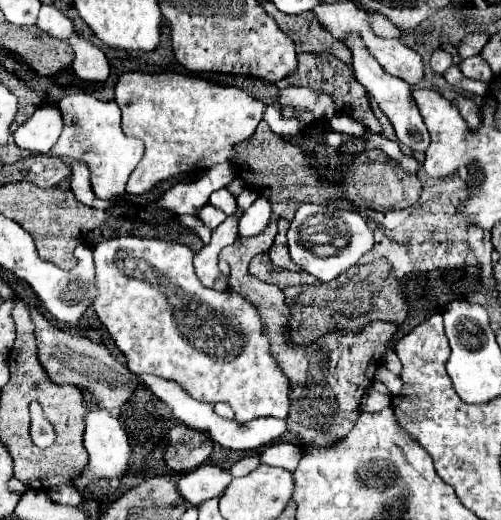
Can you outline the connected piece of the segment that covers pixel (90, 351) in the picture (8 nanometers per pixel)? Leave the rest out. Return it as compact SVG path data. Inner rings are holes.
M29 308L33 322L35 322L35 334L37 334L37 348L39 348L39 360L47 370L47 376L57 384L73 384L81 390L89 390L99 400L101 408L107 408L109 412L117 414L123 404L129 402L129 398L135 394L135 390L141 386L139 376L129 372L127 366L117 362L105 344L95 344L93 340L85 336L69 334L57 326L53 326L49 320L45 320L35 308Z

